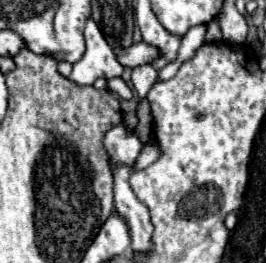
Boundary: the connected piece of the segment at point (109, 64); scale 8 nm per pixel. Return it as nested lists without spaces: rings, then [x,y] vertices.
[[[92,19],[86,23],[84,37],[86,37],[86,51],[82,59],[74,63],[74,69],[68,75],[68,79],[84,87],[84,85],[94,85],[98,77],[106,77],[106,79],[120,77],[124,67],[116,61],[116,53],[106,43],[102,31]]]

